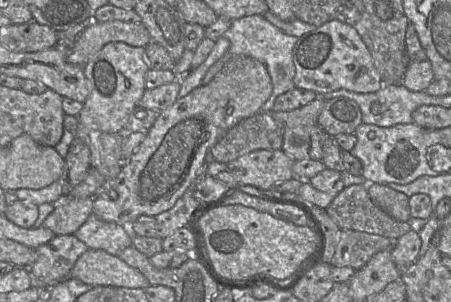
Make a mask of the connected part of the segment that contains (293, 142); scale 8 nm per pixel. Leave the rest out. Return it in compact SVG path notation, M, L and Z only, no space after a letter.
M321 95L309 104L290 111L272 111L272 118L282 126L282 150L292 159L323 159L323 133L318 116L323 108Z

